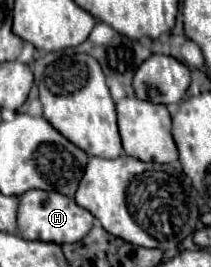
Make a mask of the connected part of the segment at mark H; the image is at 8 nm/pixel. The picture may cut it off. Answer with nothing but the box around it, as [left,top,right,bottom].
[17,190,93,244]

